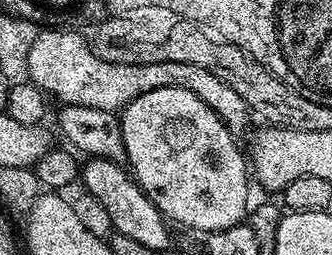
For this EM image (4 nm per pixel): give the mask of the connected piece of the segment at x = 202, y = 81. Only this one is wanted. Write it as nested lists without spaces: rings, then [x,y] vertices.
[[[37,30],[34,45],[30,45],[30,57],[28,58],[28,79],[35,83],[41,91],[47,93],[53,100],[61,99],[61,104],[72,104],[74,106],[90,106],[92,109],[102,109],[119,113],[130,101],[142,97],[142,93],[150,93],[154,89],[190,89],[226,125],[231,135],[237,137],[247,136],[248,119],[250,112],[246,101],[226,85],[226,81],[214,77],[207,69],[201,69],[198,65],[186,65],[186,61],[158,61],[157,63],[111,63],[102,58],[91,42],[88,43],[76,31],[44,31]]]

